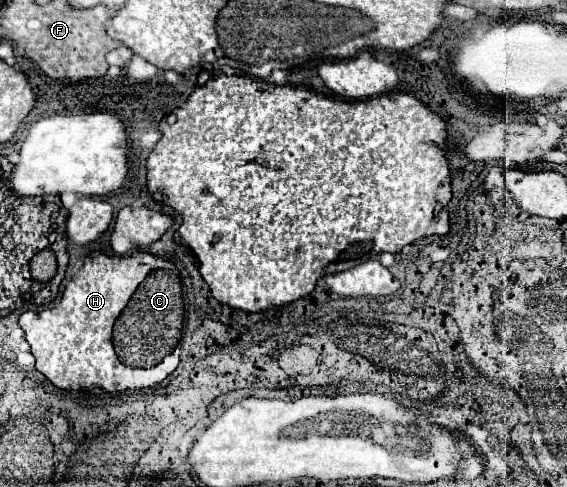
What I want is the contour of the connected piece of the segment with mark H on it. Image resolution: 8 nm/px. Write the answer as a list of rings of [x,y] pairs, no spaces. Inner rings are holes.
[[[135,252],[131,256],[87,256],[81,270],[69,280],[63,298],[55,308],[41,312],[29,310],[19,318],[27,342],[31,344],[31,354],[37,358],[35,368],[63,390],[123,392],[129,388],[149,388],[165,380],[179,364],[179,346],[173,352],[167,352],[165,346],[161,350],[157,344],[147,352],[149,360],[141,362],[141,366],[127,366],[117,358],[111,344],[111,328],[119,312],[127,306],[145,276],[159,266],[161,258],[149,252]],[[143,364],[149,368],[143,368]]]

